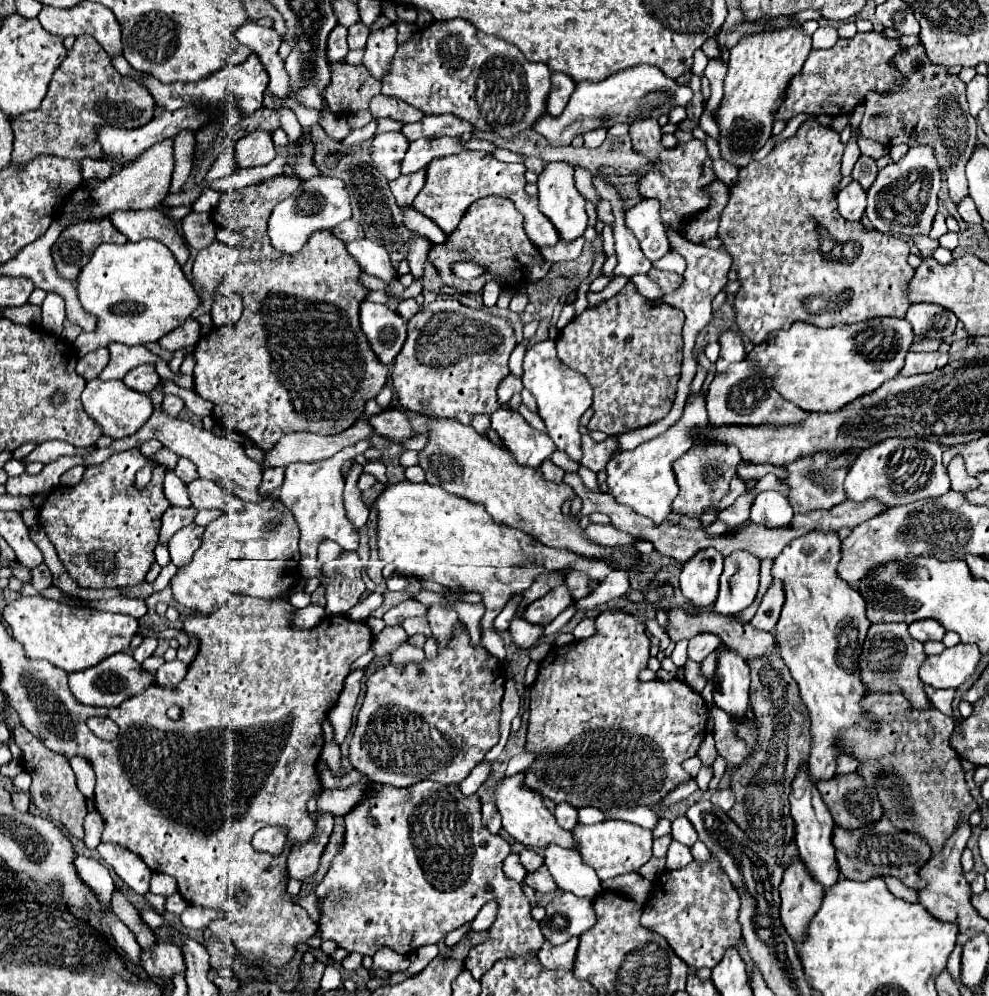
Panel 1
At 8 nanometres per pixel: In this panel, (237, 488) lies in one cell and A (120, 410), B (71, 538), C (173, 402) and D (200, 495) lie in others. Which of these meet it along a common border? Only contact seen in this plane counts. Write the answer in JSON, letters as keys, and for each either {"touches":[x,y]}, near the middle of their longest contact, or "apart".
{"A":{"touches":[138,429]},"B":{"touches":[110,455]},"C":{"touches":[167,414]},"D":{"touches":[222,487]}}

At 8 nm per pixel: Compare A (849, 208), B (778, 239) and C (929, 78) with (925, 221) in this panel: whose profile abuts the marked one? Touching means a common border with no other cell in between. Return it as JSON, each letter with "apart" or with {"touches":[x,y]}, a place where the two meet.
{"A":{"touches":[865,201]},"B":{"touches":[884,232]},"C":{"touches":[933,155]}}

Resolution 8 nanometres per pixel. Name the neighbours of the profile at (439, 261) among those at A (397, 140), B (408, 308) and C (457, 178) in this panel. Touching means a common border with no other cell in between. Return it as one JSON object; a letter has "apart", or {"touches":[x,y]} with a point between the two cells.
{"A":"apart","B":"apart","C":{"touches":[516,210]}}

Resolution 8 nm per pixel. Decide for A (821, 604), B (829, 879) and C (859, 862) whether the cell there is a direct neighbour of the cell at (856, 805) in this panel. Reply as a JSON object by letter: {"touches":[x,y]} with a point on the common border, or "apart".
{"A":{"touches":[825,780]},"B":{"touches":[825,805]},"C":{"touches":[859,828]}}

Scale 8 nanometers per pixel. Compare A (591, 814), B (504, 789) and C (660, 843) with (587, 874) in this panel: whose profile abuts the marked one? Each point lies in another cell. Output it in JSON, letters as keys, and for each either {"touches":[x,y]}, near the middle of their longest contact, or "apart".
{"A":"apart","B":{"touches":[559,845]},"C":"apart"}

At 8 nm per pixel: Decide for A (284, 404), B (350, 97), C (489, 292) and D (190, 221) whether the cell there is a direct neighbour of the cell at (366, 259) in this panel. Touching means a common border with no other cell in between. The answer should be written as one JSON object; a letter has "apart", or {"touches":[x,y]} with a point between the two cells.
{"A":{"touches":[353,258]},"B":"apart","C":"apart","D":"apart"}

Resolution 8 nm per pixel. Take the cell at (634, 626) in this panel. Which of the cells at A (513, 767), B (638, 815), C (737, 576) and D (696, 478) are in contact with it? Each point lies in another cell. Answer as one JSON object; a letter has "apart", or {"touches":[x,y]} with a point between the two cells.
{"A":{"touches":[535,759]},"B":{"touches":[629,806]},"C":"apart","D":"apart"}

